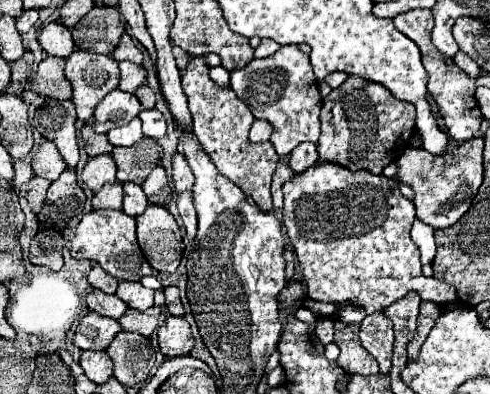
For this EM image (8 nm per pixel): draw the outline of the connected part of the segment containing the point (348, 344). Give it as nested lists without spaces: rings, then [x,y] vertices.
[[[333,317],[335,325],[335,343],[341,349],[341,355],[337,363],[345,369],[349,375],[375,375],[379,371],[379,363],[373,359],[373,355],[361,345],[359,341],[359,323],[347,325]]]

